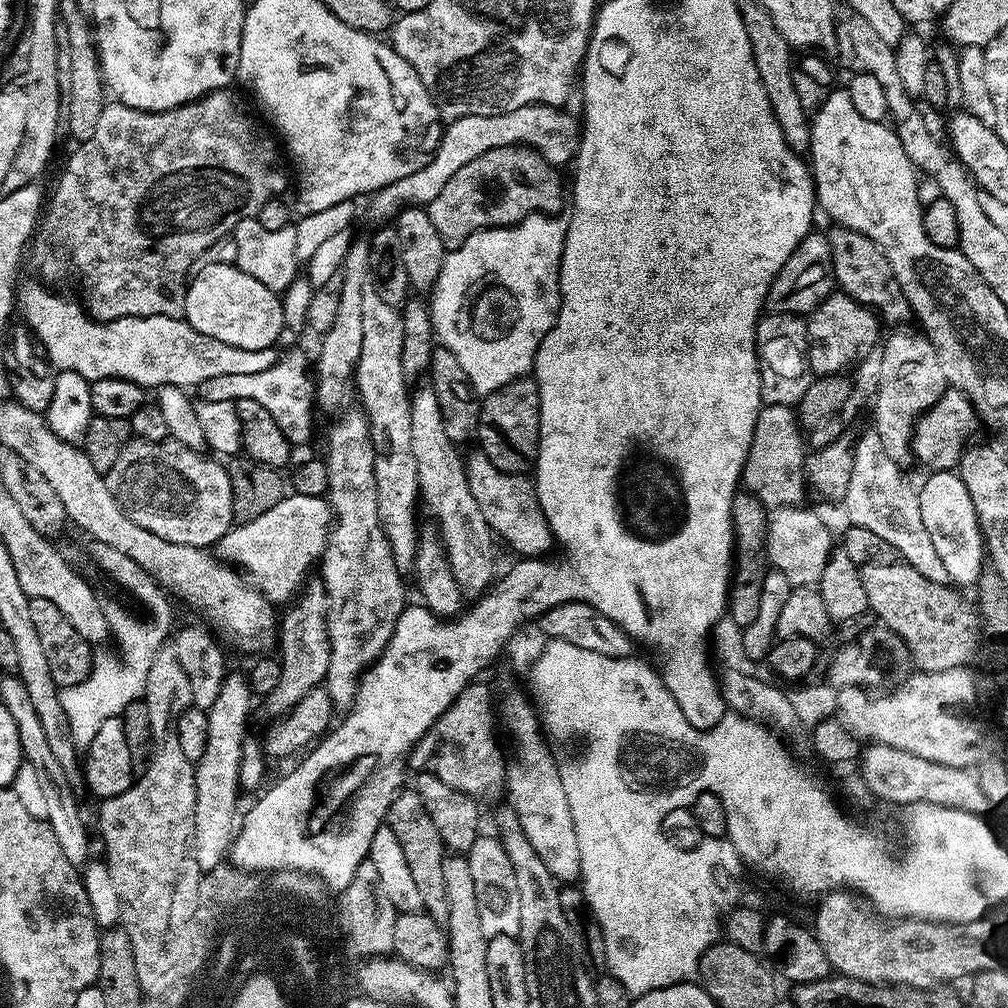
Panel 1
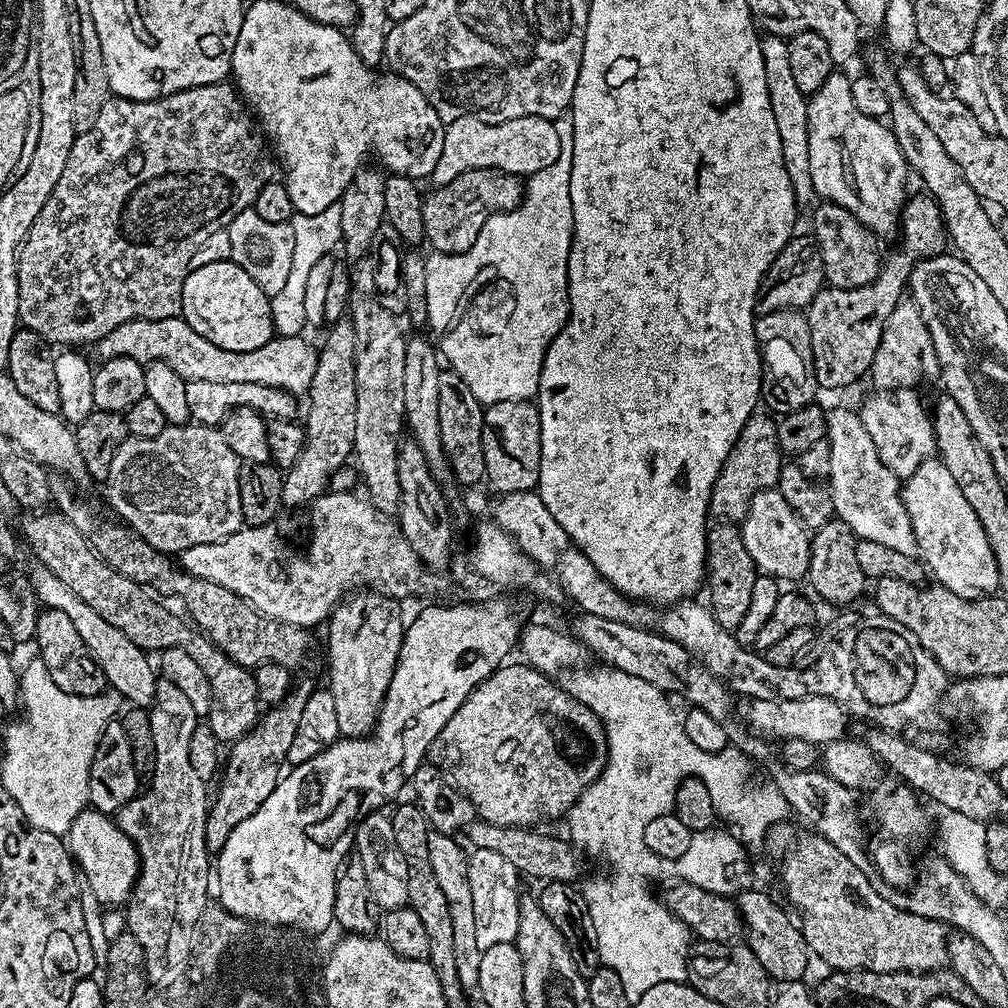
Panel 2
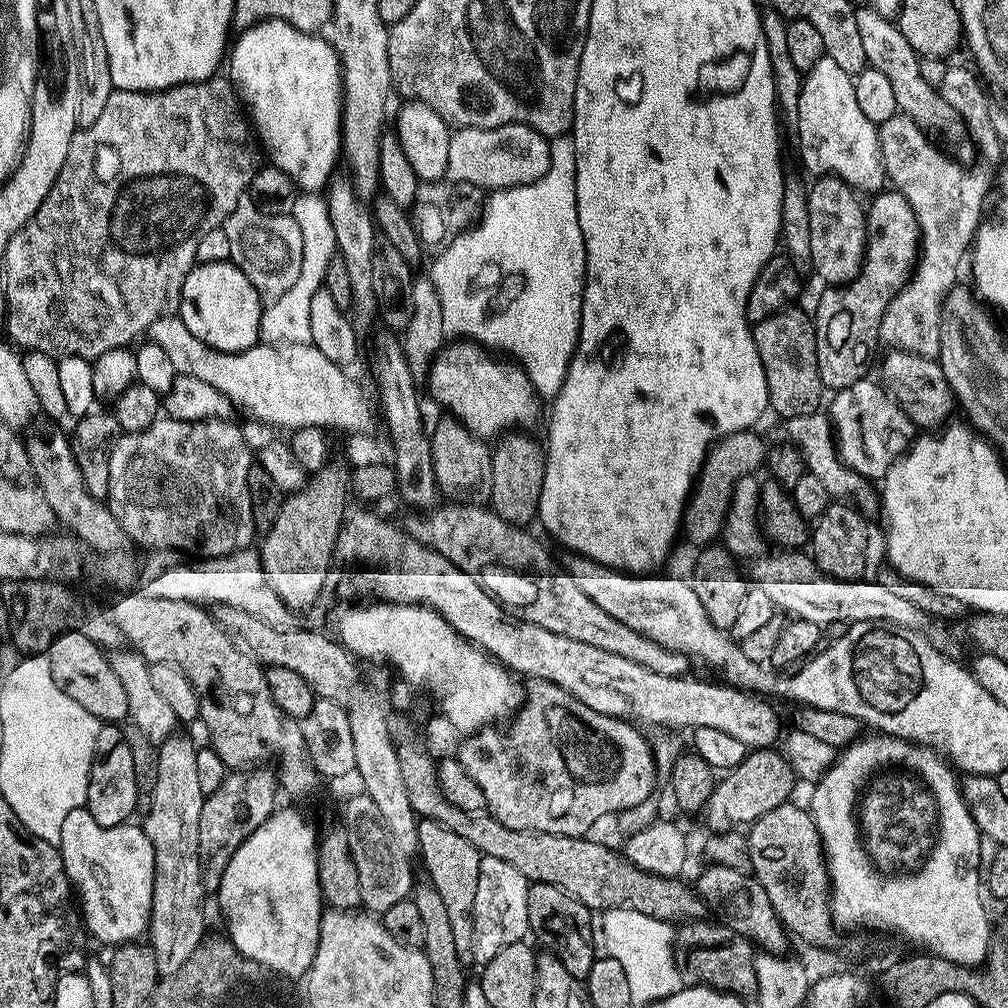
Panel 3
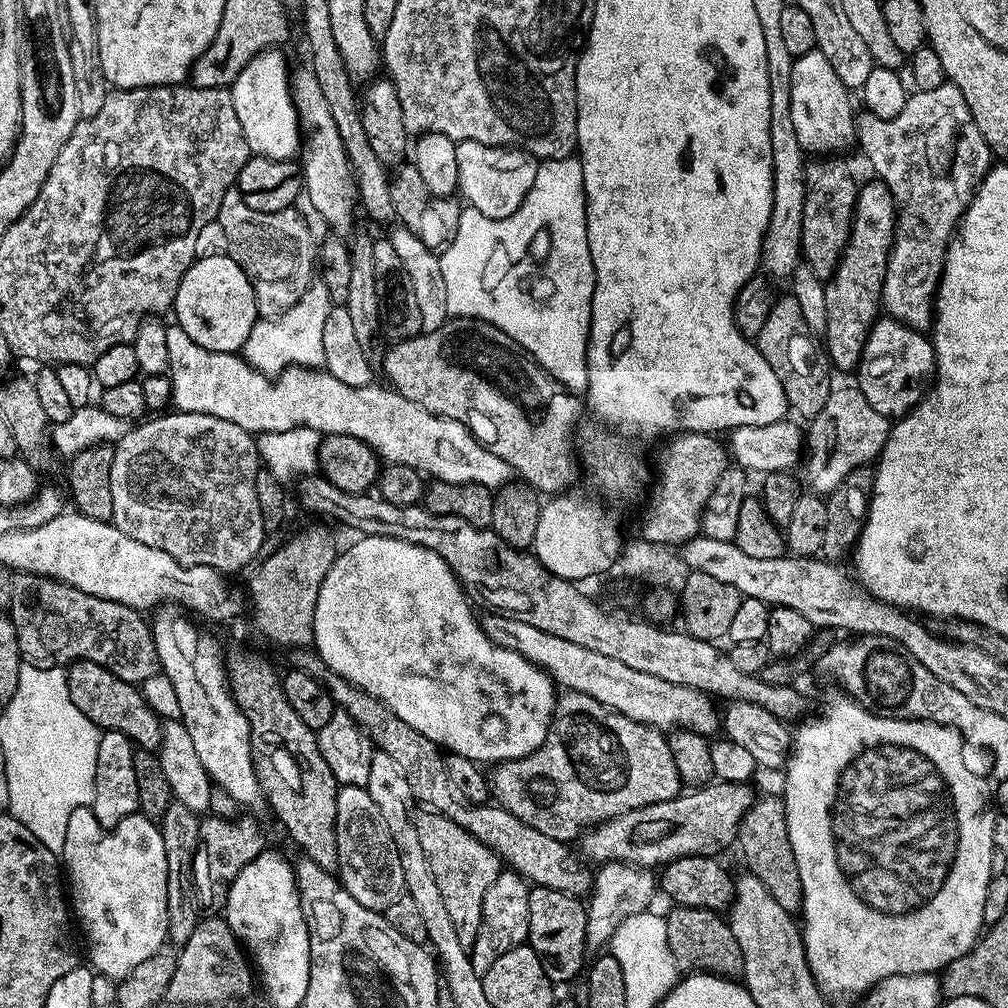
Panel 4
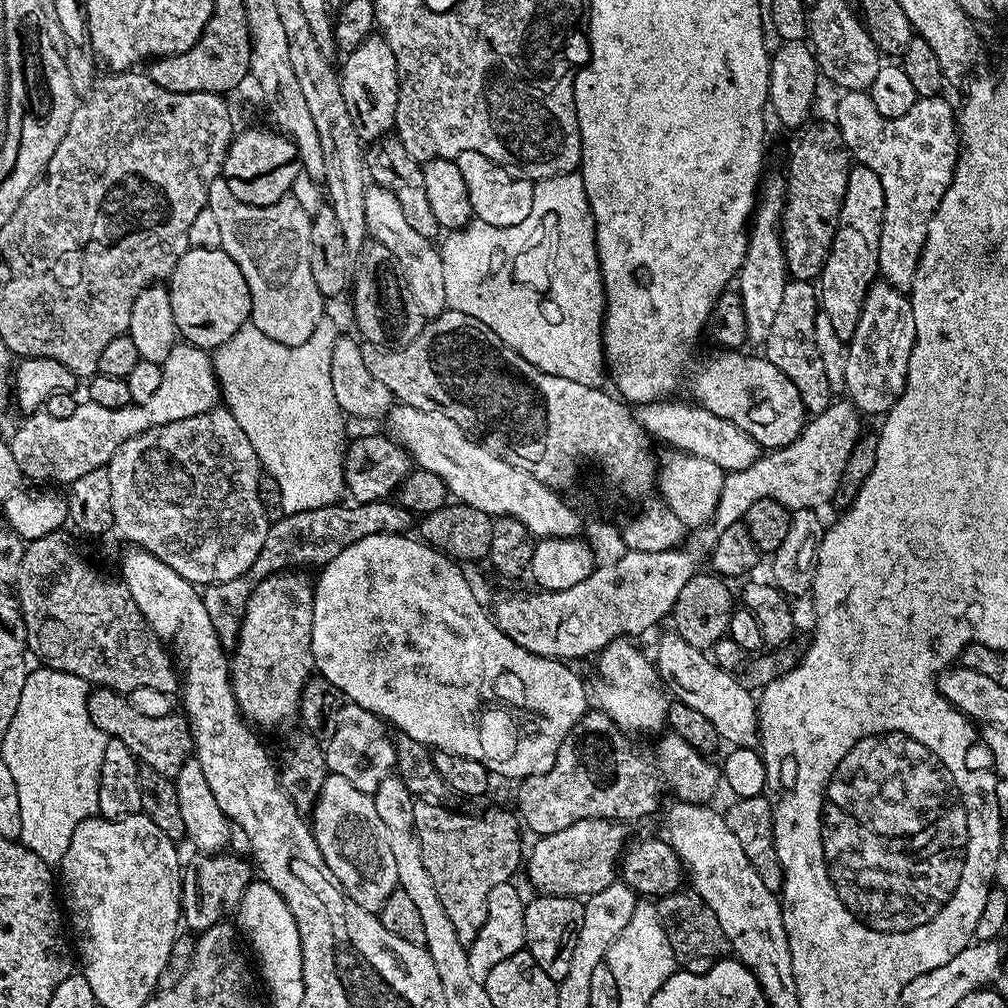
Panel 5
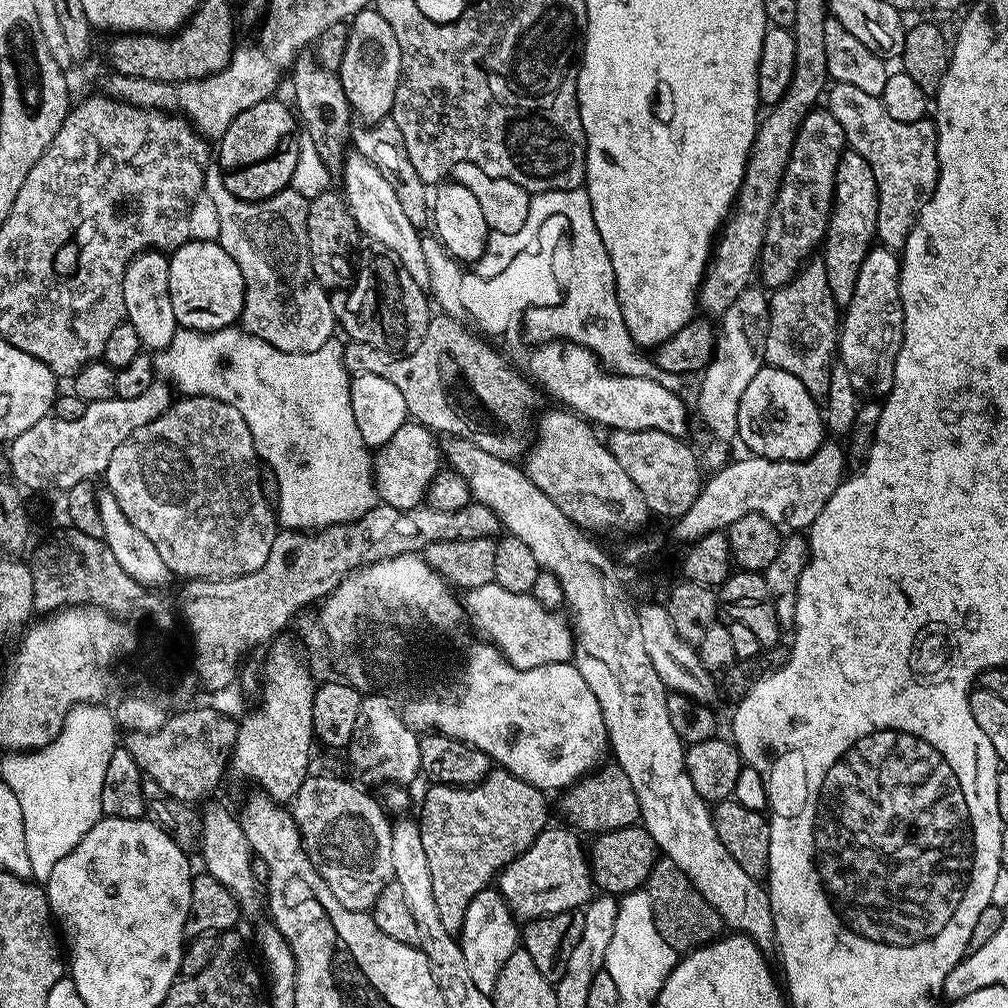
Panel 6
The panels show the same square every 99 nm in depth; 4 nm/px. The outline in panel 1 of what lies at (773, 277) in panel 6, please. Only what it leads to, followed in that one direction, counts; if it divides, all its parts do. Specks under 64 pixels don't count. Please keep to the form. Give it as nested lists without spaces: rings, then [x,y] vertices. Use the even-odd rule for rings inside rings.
[[[832,226],[829,229],[826,235],[830,242],[832,274],[839,291],[872,309],[885,325],[907,325],[904,323],[913,319],[912,308],[908,304],[906,294],[902,294],[902,286],[898,278],[894,278],[894,270],[886,254],[882,254],[880,247],[870,242],[866,234],[858,234],[858,230],[839,226]]]

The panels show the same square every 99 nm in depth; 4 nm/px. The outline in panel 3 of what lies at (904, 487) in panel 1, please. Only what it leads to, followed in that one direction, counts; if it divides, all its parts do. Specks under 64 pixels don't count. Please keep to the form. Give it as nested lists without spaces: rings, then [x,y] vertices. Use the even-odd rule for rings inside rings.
[[[817,410],[810,414],[787,417],[783,421],[784,432],[788,435],[785,437],[799,448],[807,471],[812,472],[814,478],[822,481],[822,486],[826,486],[829,497],[847,498],[849,501],[854,502],[855,507],[859,508],[865,514],[871,514],[875,508],[877,511],[877,489],[872,489],[875,487],[870,483],[868,477],[860,476],[854,469],[847,468],[844,461],[841,460],[840,454],[836,450],[836,438],[831,419],[825,413],[823,416],[822,413],[823,411]]]

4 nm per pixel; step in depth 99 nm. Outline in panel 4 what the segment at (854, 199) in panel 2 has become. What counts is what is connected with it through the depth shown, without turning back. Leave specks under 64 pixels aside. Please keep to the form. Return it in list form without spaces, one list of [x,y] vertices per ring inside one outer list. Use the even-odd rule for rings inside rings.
[[[813,50],[795,57],[792,61],[792,73],[790,74],[790,115],[794,117],[794,130],[798,133],[798,142],[804,147],[805,153],[808,154],[844,154],[848,147],[857,143],[856,139],[856,121],[857,117],[852,116],[852,100],[850,90],[842,82],[842,78],[838,78],[838,74],[834,74],[834,66],[830,66],[830,62],[826,58],[826,54],[822,54],[818,50]]]

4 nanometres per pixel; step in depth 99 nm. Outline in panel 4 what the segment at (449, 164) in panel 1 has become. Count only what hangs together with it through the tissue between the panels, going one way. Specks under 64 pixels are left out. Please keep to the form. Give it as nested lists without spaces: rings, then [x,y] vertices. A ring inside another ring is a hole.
[[[461,140],[456,146],[458,158],[458,192],[471,207],[477,208],[488,218],[501,220],[510,218],[518,206],[528,197],[530,186],[534,186],[534,174],[538,174],[536,157],[519,146],[495,148],[482,142]]]

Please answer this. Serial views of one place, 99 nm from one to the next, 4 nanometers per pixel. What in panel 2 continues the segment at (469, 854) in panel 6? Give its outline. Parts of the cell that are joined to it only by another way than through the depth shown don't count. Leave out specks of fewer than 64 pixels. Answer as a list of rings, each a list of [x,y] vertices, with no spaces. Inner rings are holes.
[[[429,831],[430,866],[434,866],[434,875],[446,893],[446,903],[450,905],[450,918],[454,929],[454,959],[458,969],[458,982],[462,982],[464,991],[472,994],[478,989],[478,970],[481,969],[484,949],[478,946],[476,920],[474,918],[474,897],[470,891],[470,870],[468,869],[468,852],[465,845],[459,844],[455,835]]]

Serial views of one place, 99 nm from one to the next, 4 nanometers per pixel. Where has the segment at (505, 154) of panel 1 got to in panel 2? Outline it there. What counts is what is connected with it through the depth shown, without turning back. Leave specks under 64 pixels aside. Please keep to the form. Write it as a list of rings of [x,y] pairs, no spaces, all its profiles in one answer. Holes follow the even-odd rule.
[[[472,168],[458,174],[454,182],[433,187],[433,192],[424,196],[424,240],[432,243],[432,252],[445,252],[447,256],[470,250],[476,241],[476,233],[495,212],[509,212],[520,207],[524,189],[521,177],[493,168]]]

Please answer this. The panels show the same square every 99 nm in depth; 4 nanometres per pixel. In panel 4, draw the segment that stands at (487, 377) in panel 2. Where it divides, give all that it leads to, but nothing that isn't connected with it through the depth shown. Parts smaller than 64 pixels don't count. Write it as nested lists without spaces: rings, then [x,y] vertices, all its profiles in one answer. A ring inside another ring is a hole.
[[[575,155],[557,160],[541,160],[538,163],[538,174],[534,174],[534,186],[530,186],[528,197],[510,214],[510,218],[495,220],[482,214],[477,208],[468,206],[461,211],[458,230],[452,241],[439,253],[443,281],[446,282],[447,309],[449,317],[465,316],[471,320],[481,320],[487,324],[493,324],[498,330],[502,330],[521,350],[540,367],[545,368],[563,388],[573,394],[580,394],[588,386],[588,335],[590,334],[590,310],[594,298],[594,262],[590,258],[590,242],[586,234],[586,198],[584,197],[584,179],[582,178],[582,166]],[[532,248],[540,252],[540,248],[548,248],[548,264],[544,264],[544,272],[540,268],[532,268],[528,264],[528,256],[532,256]]]

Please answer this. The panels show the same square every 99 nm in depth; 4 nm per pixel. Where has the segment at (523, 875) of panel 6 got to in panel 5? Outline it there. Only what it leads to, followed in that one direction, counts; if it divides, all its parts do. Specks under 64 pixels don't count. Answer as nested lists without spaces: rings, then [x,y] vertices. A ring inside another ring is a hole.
[[[609,817],[579,819],[565,830],[539,837],[526,860],[526,872],[539,893],[587,898],[616,882],[618,863],[627,847],[629,828]]]

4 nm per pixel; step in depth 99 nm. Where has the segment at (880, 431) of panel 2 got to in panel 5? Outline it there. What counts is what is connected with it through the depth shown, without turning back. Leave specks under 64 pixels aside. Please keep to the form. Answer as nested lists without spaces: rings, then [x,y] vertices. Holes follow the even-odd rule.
[[[833,402],[833,404],[826,410],[822,410],[822,414],[812,416],[811,419],[805,423],[804,428],[798,434],[798,438],[794,438],[794,442],[790,442],[785,448],[777,448],[769,451],[767,454],[761,455],[759,460],[755,460],[750,466],[746,466],[746,470],[738,470],[737,472],[727,473],[724,477],[724,485],[722,486],[722,494],[718,498],[718,506],[714,510],[710,523],[699,529],[695,533],[696,536],[693,540],[685,539],[683,543],[674,548],[667,548],[661,552],[633,552],[631,550],[626,551],[622,555],[622,558],[618,559],[618,562],[606,566],[597,566],[592,569],[592,573],[588,575],[582,582],[578,582],[578,586],[570,586],[566,590],[558,590],[557,592],[546,592],[543,590],[531,590],[532,592],[520,592],[517,596],[504,596],[496,604],[496,612],[494,608],[494,619],[497,626],[502,629],[510,639],[518,646],[522,646],[527,652],[533,652],[539,656],[550,656],[553,660],[562,660],[565,662],[573,662],[579,656],[584,656],[587,652],[592,654],[599,654],[605,646],[611,644],[613,640],[621,638],[636,638],[639,632],[644,632],[647,628],[655,626],[659,620],[667,621],[672,615],[672,607],[674,602],[678,602],[678,594],[682,594],[682,586],[686,586],[686,582],[690,582],[692,576],[697,575],[698,569],[702,558],[695,552],[694,549],[704,547],[704,550],[711,549],[715,544],[718,534],[722,534],[722,530],[726,530],[726,526],[734,526],[741,523],[746,514],[746,510],[750,510],[750,506],[754,506],[754,502],[758,502],[762,498],[770,498],[774,502],[778,502],[782,507],[789,510],[795,510],[798,508],[814,508],[817,510],[823,509],[823,504],[831,505],[833,503],[836,491],[838,490],[838,482],[842,478],[842,470],[846,470],[846,462],[850,458],[850,450],[854,450],[854,446],[859,442],[862,435],[862,429],[860,429],[860,419],[862,419],[861,413],[858,411],[855,404],[851,402]]]

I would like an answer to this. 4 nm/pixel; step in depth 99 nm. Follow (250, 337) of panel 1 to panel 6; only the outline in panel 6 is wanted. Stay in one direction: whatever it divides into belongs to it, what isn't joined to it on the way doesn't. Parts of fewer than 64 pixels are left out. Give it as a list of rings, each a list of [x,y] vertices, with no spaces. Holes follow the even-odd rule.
[[[193,240],[183,244],[171,253],[168,262],[168,281],[170,282],[170,306],[174,306],[177,325],[195,332],[217,332],[231,328],[239,321],[244,309],[244,279],[238,262],[226,254],[226,250],[214,240]]]

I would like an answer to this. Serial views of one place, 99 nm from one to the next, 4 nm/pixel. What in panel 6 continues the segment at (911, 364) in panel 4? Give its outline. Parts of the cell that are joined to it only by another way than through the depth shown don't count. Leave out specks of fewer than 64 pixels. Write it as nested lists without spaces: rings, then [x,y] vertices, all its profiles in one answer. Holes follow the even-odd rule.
[[[873,246],[866,254],[858,270],[858,282],[854,282],[854,294],[843,309],[842,323],[838,328],[838,360],[846,366],[850,374],[850,386],[864,398],[883,398],[892,391],[894,382],[894,362],[902,346],[904,315],[900,301],[900,261],[891,248]]]

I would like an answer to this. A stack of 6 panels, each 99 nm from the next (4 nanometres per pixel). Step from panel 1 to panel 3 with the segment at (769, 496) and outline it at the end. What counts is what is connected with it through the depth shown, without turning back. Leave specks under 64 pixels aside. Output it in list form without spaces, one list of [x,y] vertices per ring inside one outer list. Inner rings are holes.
[[[745,430],[743,432],[732,432],[728,436],[722,436],[713,443],[708,450],[708,457],[704,459],[704,465],[700,467],[698,482],[692,486],[692,494],[688,498],[688,505],[684,508],[684,518],[682,521],[682,536],[685,541],[696,543],[699,546],[708,546],[712,540],[721,535],[724,519],[728,516],[728,507],[732,501],[732,492],[736,489],[736,484],[744,476],[751,476],[757,470],[756,467],[763,465],[766,460],[766,443],[756,430]]]

